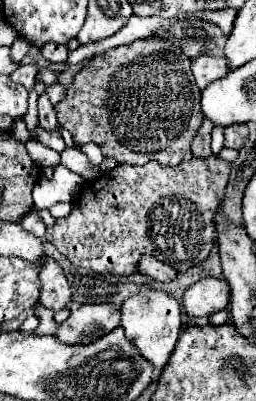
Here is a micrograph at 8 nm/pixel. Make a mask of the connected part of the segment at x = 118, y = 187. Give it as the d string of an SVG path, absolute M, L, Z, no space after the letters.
M216 155L198 157L198 159L194 157L194 159L190 159L190 161L184 161L184 163L176 165L176 167L166 167L166 165L160 165L160 163L156 163L156 161L148 161L148 163L142 165L142 167L136 167L136 165L118 165L118 167L114 167L112 171L104 171L104 173L100 173L100 177L90 179L90 181L84 183L84 187L78 191L78 197L72 199L72 203L74 203L74 205L72 205L72 213L70 213L68 217L56 219L56 223L54 223L52 227L46 227L46 239L48 239L70 263L74 263L74 265L78 265L78 267L92 269L94 273L102 273L102 275L106 275L106 273L118 273L118 275L130 275L130 273L134 273L134 271L136 271L136 263L138 263L140 255L144 255L144 253L158 257L160 261L172 265L176 271L186 271L188 267L204 261L204 259L208 257L208 251L212 249L212 243L214 243L214 235L212 235L214 223L212 223L212 219L214 219L214 213L216 213L216 209L218 209L218 205L220 205L220 201L222 201L222 197L224 197L224 187L226 187L226 183L228 183L228 175L230 175L230 163L218 159Z

